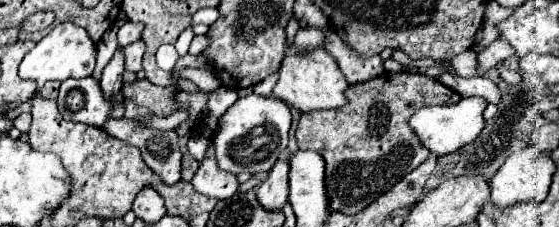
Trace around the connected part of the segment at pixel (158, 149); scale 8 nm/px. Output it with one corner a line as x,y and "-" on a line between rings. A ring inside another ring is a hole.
108,119
106,125
102,125
106,131
110,131
110,135
136,145
142,151
142,158
146,161
146,165
160,177
162,183
166,185
174,185
176,181
180,181
180,149
178,149
178,135
174,131
166,133
166,131
158,131
152,127
142,127
136,123
136,119

